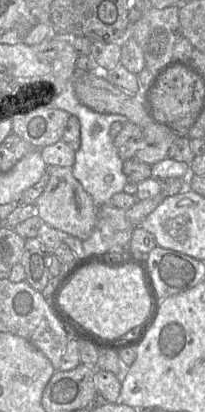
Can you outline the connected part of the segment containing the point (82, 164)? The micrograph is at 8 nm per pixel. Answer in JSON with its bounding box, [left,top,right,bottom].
[47,79,128,206]

